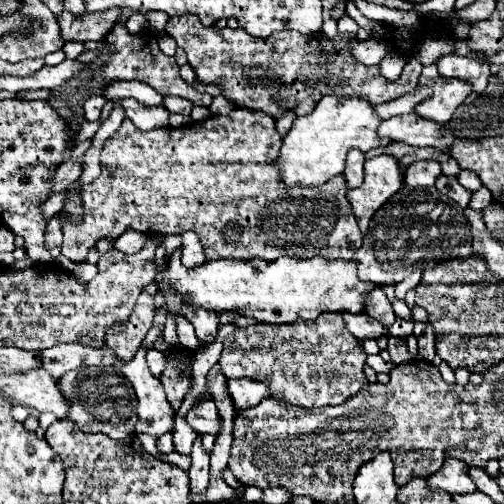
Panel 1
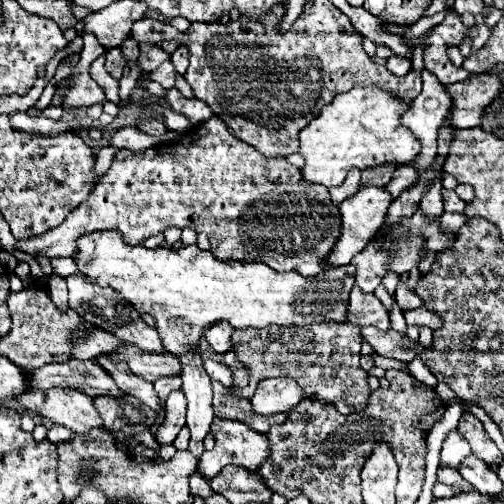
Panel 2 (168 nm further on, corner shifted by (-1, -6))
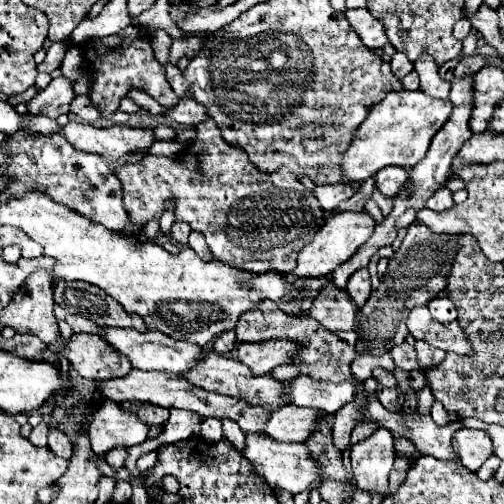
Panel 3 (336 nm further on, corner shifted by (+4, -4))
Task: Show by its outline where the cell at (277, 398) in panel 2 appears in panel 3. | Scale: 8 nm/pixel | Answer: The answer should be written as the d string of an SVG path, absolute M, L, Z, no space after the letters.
M302 374L290 380L290 390L286 392L286 396L290 398L290 404L296 406L338 412L358 396L358 388L354 382L318 382Z

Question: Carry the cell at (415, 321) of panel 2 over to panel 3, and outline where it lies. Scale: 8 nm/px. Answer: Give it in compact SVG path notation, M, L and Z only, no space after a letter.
M434 298L430 304L428 304L428 310L430 310L430 314L438 320L438 322L452 322L452 320L456 320L456 308L454 308L454 304L452 304L452 300L450 298Z

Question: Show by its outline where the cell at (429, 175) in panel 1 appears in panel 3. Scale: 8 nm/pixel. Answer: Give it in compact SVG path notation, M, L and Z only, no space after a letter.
M384 168L374 176L376 188L390 198L396 196L398 188L402 188L406 180L408 180L408 172L404 168Z

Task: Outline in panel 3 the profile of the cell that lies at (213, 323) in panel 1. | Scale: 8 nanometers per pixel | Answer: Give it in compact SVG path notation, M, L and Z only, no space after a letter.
M228 330L228 332L222 332L216 340L214 340L214 350L218 354L228 354L236 348L236 334L234 330Z

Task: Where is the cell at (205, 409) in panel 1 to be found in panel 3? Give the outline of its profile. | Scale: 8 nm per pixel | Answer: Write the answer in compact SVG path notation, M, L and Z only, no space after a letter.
M246 434L246 448L244 456L252 462L254 470L266 478L272 490L286 490L290 494L298 494L304 490L314 490L320 486L320 466L308 452L306 444L280 444L274 438L260 436L260 434Z

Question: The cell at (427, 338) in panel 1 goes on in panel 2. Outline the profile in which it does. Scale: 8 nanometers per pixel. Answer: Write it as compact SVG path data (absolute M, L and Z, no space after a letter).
M417 356L417 358L411 360L407 366L409 366L409 372L411 372L415 378L419 378L419 380L423 380L423 384L429 384L431 388L435 388L437 378L435 378L435 374L429 370L429 366L425 364L423 358Z

